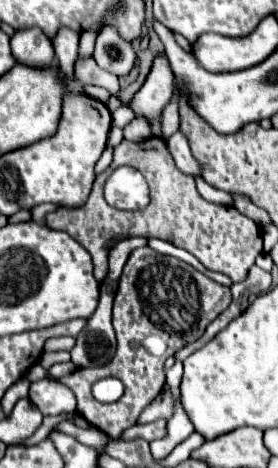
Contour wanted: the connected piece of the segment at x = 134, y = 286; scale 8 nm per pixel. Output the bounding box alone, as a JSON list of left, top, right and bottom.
[48,246,232,438]

